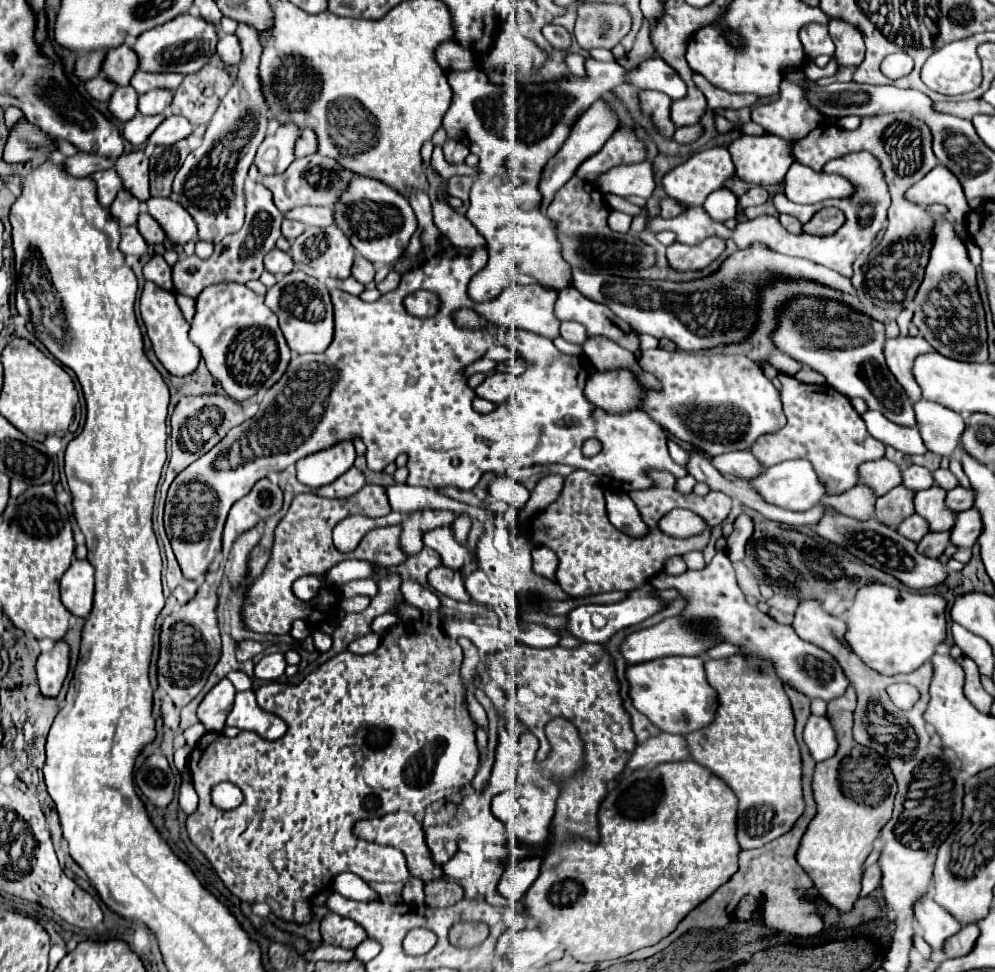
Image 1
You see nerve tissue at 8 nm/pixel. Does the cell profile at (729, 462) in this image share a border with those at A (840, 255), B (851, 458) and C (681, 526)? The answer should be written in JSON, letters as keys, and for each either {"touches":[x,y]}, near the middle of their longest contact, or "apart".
{"A":"apart","B":{"touches":[757,458]},"C":"apart"}

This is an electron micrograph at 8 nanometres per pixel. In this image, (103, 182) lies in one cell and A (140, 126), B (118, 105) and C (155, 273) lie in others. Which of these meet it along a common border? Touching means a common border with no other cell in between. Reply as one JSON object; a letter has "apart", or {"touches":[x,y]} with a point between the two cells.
{"A":"apart","B":"apart","C":"apart"}

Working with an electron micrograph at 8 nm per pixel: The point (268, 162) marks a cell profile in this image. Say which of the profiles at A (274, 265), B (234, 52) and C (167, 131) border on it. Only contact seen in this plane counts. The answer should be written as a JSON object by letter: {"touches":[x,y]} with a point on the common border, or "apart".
{"A":"apart","B":"apart","C":"apart"}

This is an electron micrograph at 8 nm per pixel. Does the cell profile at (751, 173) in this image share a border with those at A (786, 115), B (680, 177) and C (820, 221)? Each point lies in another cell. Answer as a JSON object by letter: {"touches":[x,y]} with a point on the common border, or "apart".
{"A":{"touches":[780,136]},"B":{"touches":[731,160]},"C":"apart"}

